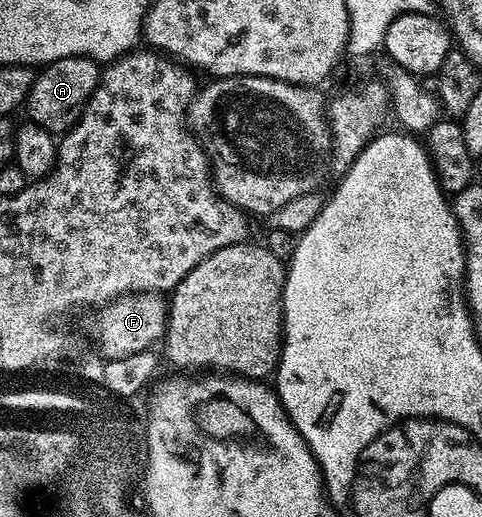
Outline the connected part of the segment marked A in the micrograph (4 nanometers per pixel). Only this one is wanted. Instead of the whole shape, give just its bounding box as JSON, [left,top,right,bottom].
[25,56,100,136]

